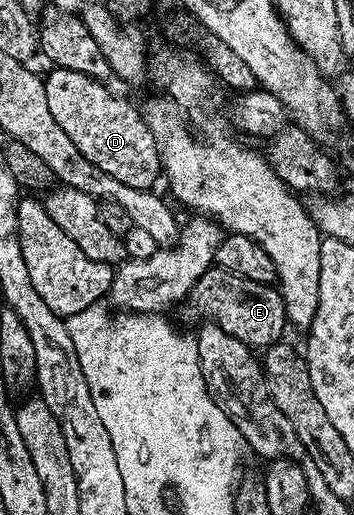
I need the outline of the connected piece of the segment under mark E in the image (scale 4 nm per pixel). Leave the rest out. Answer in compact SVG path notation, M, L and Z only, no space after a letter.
M214 265L203 273L203 277L199 277L191 292L192 299L194 305L206 315L204 318L208 322L216 323L223 333L231 333L231 337L239 337L239 341L243 341L250 349L264 349L282 342L284 335L281 334L287 328L287 320L285 302L276 286L251 283Z

